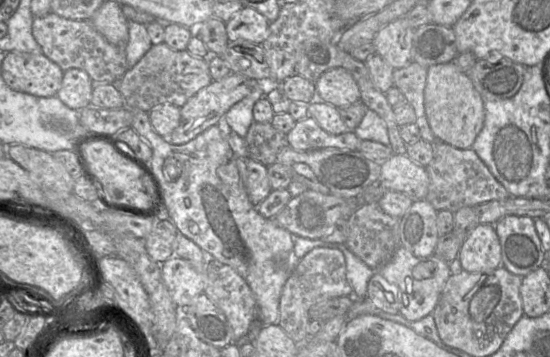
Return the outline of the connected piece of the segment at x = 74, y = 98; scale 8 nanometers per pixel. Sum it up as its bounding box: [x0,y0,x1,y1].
[57,68,95,110]

